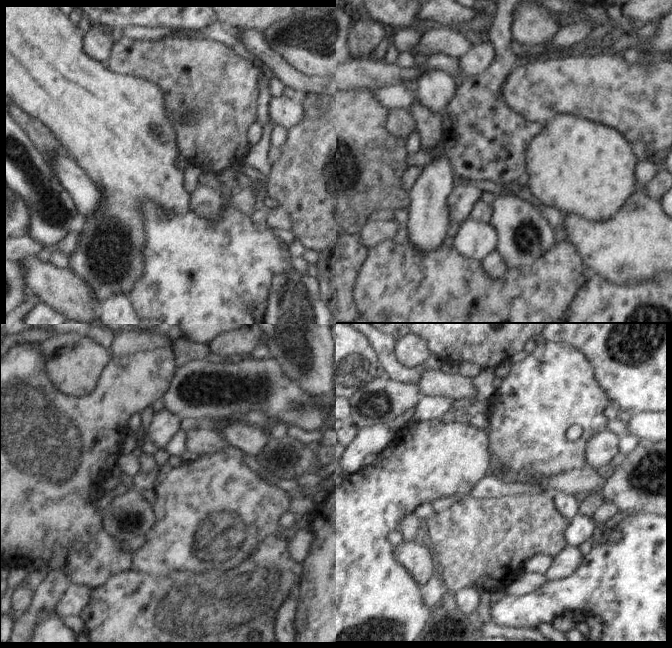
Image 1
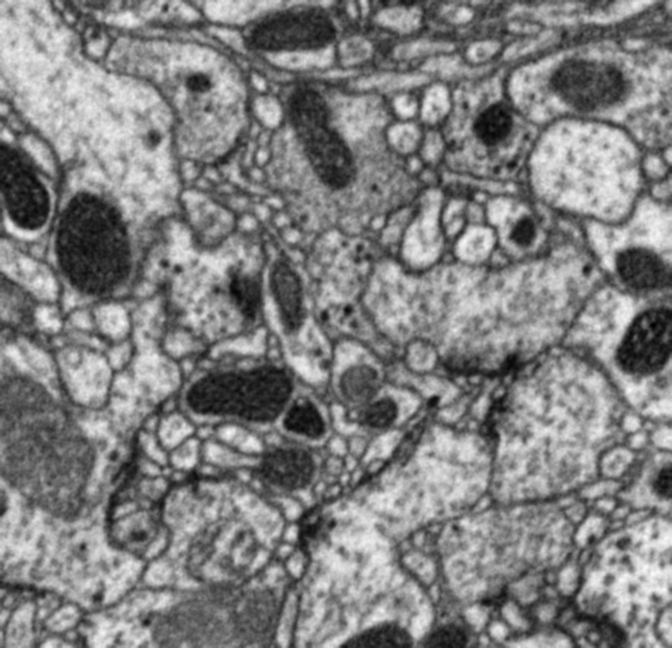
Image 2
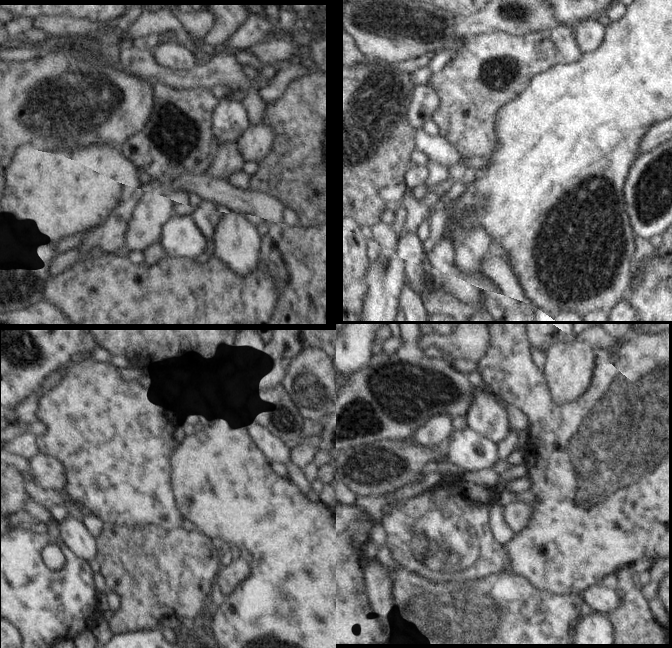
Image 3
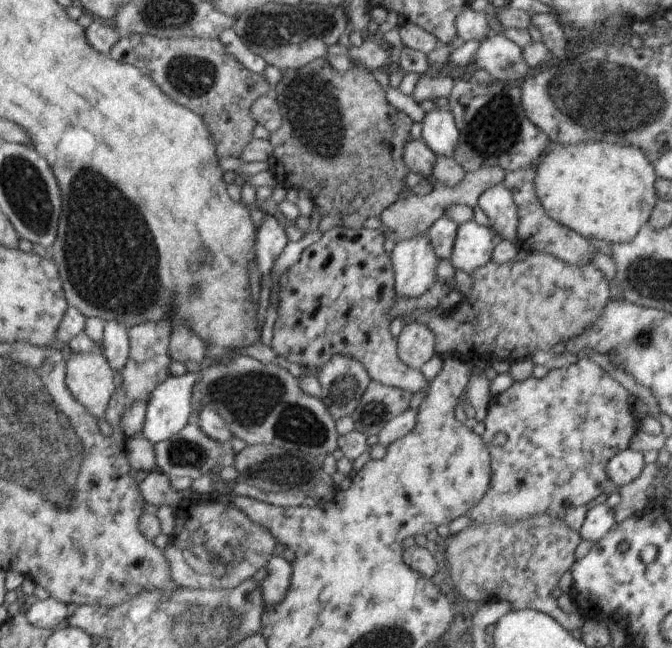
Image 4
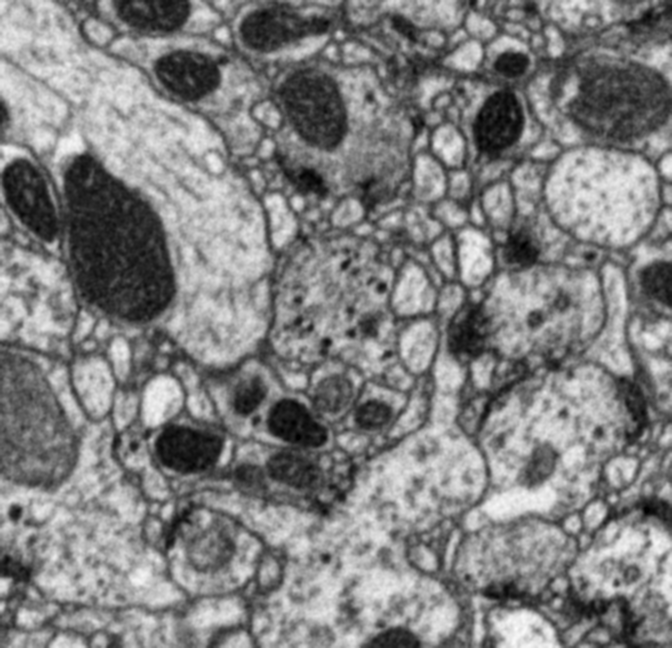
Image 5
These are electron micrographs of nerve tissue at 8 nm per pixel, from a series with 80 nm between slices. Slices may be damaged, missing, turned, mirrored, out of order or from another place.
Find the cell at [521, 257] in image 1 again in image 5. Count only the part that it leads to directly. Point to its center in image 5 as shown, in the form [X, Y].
[497, 200]

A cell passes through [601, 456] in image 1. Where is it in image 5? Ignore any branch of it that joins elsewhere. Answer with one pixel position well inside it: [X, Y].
[621, 471]

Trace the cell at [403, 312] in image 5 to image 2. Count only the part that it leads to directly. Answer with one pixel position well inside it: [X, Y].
[423, 243]

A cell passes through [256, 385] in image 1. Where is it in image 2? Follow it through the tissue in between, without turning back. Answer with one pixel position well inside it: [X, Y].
[264, 395]

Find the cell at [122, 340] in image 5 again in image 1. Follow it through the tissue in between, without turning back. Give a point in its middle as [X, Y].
[121, 323]

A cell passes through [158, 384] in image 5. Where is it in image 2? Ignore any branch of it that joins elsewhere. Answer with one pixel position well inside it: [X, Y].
[175, 429]

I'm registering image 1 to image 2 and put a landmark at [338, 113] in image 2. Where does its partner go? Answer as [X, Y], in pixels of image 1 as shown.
[342, 107]

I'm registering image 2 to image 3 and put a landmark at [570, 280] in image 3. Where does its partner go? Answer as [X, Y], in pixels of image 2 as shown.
[107, 283]

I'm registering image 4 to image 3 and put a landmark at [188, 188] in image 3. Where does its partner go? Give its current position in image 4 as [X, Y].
[483, 188]

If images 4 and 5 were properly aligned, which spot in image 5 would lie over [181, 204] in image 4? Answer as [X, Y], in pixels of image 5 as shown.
[188, 200]

